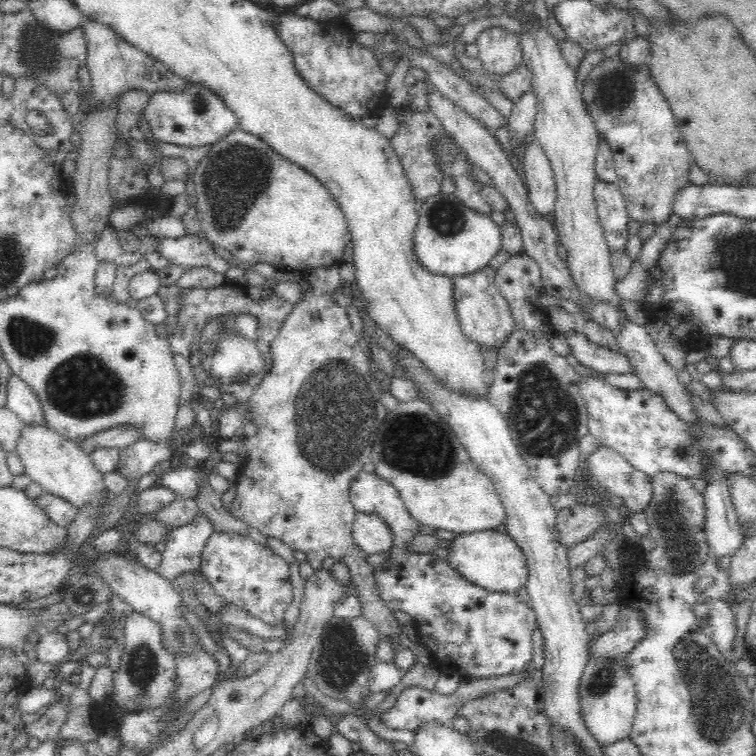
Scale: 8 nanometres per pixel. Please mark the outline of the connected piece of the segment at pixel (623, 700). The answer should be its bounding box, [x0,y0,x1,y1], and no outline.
[580,656,638,747]

